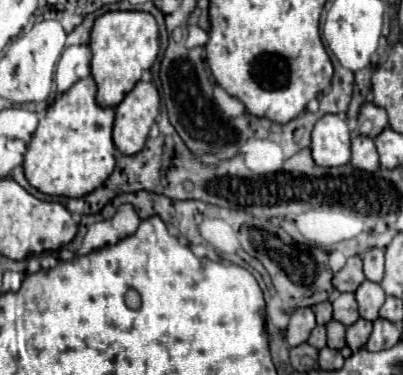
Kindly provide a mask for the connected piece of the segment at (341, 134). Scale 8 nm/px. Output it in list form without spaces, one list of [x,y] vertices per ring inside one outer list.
[[[325,114],[313,128],[313,160],[319,166],[343,166],[351,160],[351,136],[347,122],[337,114]]]

